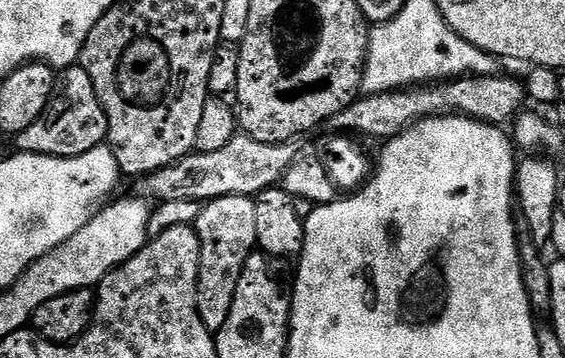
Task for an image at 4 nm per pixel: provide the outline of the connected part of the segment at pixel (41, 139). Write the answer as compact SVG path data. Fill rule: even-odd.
M75 63L57 74L54 94L52 99L48 99L48 107L44 107L44 115L40 115L28 131L17 134L16 149L20 153L49 157L79 157L103 144L107 131L108 119L104 115L104 107L100 107L100 99L96 99L96 87L92 87L88 71Z

